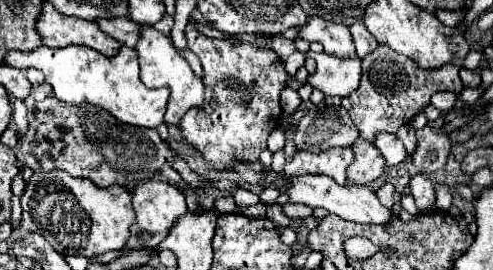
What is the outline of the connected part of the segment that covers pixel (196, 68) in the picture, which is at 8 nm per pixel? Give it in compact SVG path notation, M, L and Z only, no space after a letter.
M177 48L177 52L189 62L189 66L193 68L193 72L197 74L197 76L203 76L203 70L201 70L201 62L199 62L199 58L193 54L193 52L189 52L189 50L181 50L181 48Z

